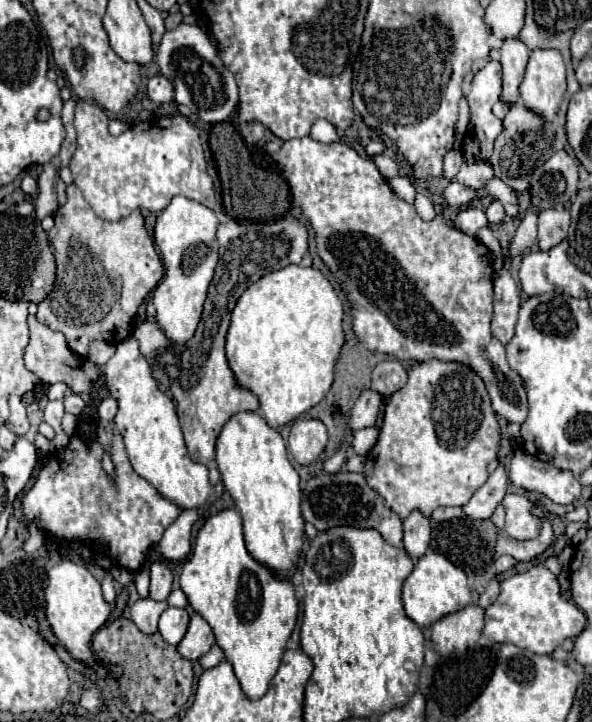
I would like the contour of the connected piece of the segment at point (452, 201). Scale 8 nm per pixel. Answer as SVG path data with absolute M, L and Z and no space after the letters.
M452 180L452 182L446 186L444 194L442 194L444 204L450 206L450 208L458 208L458 206L470 204L470 202L474 202L476 198L478 198L478 196L476 196L470 188L466 188L464 184L460 184L460 182L456 182L456 180Z

